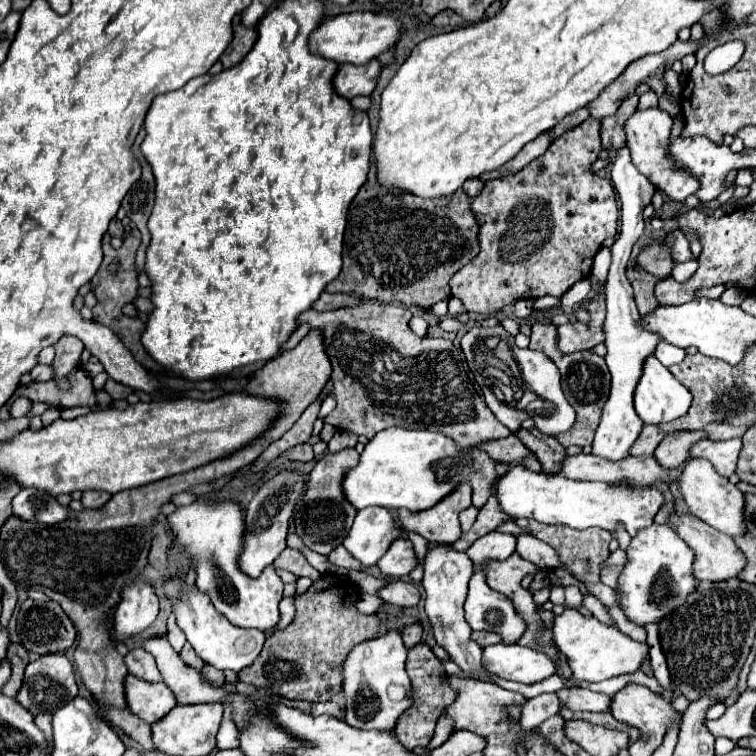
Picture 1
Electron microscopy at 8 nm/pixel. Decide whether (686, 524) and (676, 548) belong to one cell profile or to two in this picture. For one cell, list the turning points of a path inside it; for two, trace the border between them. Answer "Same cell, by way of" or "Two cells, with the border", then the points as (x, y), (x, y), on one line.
Two cells, with the border (669, 522), (675, 527), (676, 533), (695, 552), (693, 572), (697, 582)

